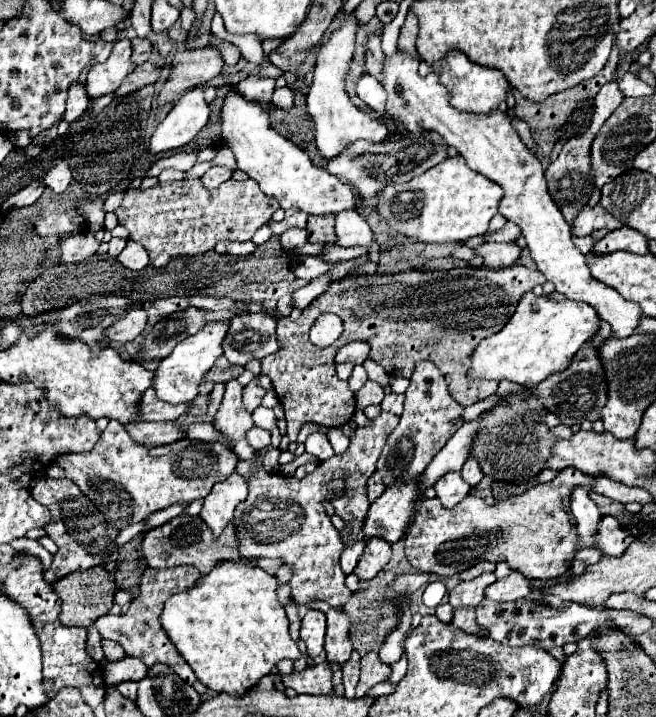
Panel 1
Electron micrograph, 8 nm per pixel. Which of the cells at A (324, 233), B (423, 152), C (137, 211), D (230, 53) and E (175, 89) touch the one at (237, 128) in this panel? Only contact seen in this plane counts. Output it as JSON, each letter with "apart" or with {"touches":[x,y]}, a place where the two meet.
{"A":{"touches":[322,215]},"B":{"touches":[343,181]},"C":{"touches":[264,192]},"D":"apart","E":"apart"}

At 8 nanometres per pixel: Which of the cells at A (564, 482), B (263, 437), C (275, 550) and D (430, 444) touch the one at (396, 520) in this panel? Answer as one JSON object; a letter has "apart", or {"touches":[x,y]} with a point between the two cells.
{"A":{"touches":[406,530]},"B":"apart","C":{"touches":[364,520]},"D":{"touches":[401,484]}}

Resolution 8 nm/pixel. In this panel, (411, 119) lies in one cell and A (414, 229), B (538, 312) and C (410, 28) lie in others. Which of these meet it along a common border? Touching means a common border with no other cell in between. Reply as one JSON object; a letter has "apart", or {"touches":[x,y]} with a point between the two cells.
{"A":{"touches":[485,177]},"B":{"touches":[586,303]},"C":{"touches":[407,53]}}

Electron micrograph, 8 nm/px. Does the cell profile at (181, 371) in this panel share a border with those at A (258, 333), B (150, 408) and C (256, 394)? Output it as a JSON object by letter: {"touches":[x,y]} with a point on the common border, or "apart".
{"A":{"touches":[224,336]},"B":{"touches":[167,401]},"C":"apart"}

